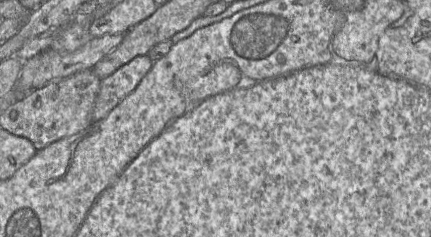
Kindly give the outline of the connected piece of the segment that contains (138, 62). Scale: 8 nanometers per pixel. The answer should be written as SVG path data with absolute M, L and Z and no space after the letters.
M148 55L137 56L111 75L101 79L92 110L91 123L105 118L124 98L132 93L150 71L153 63Z

